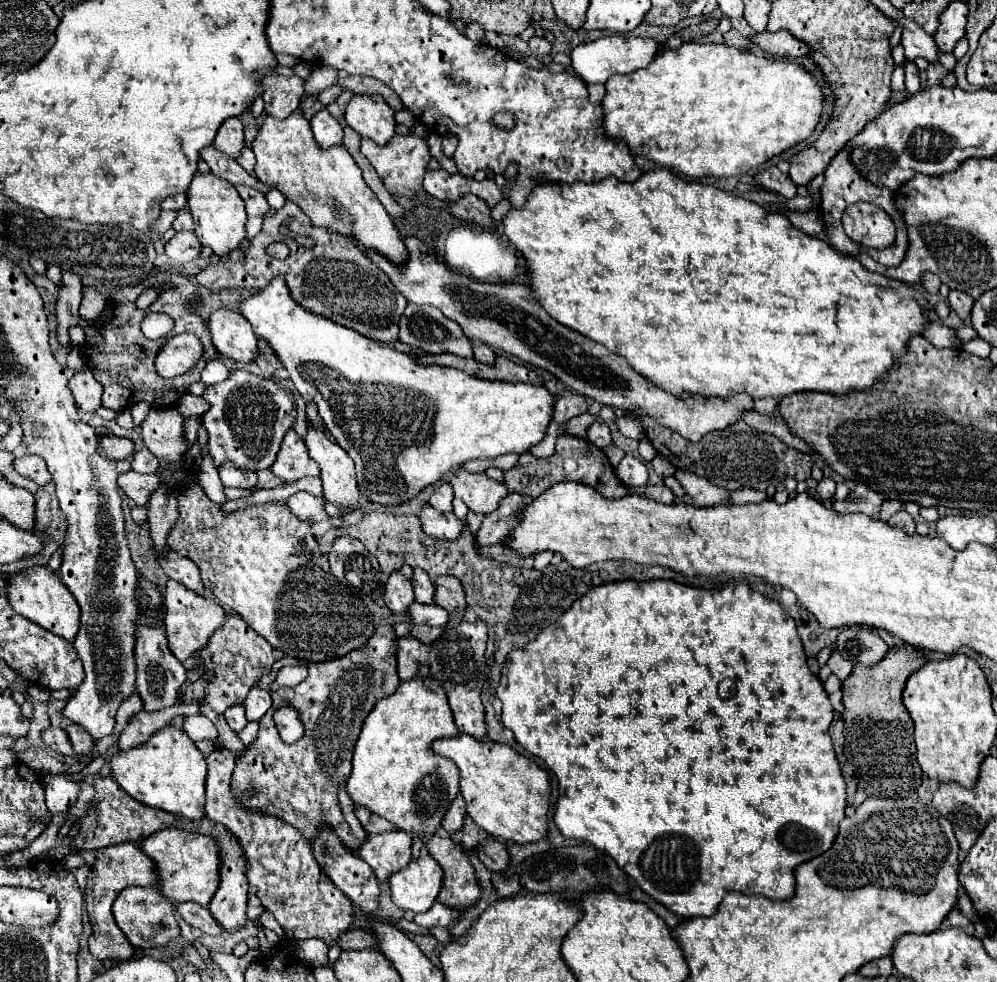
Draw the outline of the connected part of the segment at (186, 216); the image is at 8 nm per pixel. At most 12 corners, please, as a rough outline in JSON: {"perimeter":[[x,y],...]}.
{"perimeter":[[179,211],[173,221],[175,231],[193,231],[189,211]]}

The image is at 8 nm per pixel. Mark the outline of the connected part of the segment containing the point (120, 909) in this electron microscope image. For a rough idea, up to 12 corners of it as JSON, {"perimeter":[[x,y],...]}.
{"perimeter":[[155,887],[123,889],[119,929],[137,949],[181,935],[171,901]]}

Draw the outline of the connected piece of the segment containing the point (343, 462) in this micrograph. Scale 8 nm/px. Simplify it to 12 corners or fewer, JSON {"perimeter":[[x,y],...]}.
{"perimeter":[[309,429],[309,455],[325,499],[345,515],[359,507],[351,457],[323,431]]}

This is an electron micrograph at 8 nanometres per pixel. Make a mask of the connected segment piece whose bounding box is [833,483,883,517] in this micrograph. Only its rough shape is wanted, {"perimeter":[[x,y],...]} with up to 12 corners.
{"perimeter":[[859,483],[845,501],[833,501],[839,513],[877,517],[883,497]]}

